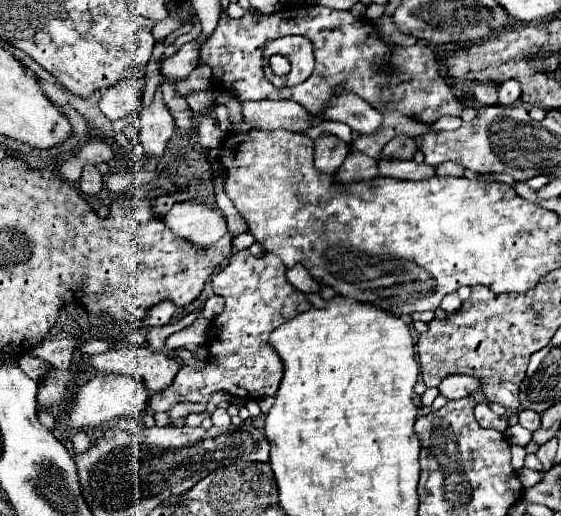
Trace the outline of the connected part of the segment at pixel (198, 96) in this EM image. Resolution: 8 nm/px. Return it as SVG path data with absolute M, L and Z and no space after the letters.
M193 91L193 93L185 95L185 101L189 103L191 111L195 111L195 113L201 113L203 109L215 105L215 103L213 103L213 97L211 97L209 91Z

